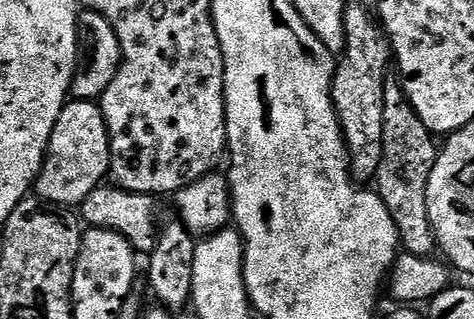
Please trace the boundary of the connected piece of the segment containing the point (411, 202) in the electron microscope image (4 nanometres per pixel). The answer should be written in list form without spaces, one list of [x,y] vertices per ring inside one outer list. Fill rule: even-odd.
[[[393,74],[386,75],[382,90],[382,156],[373,180],[375,185],[377,184],[375,192],[381,196],[382,203],[389,209],[393,222],[397,224],[400,247],[411,255],[430,257],[437,248],[435,236],[431,231],[431,222],[428,220],[428,184],[438,158],[438,151],[436,137],[425,124],[422,124],[416,110],[409,104],[400,79]]]

